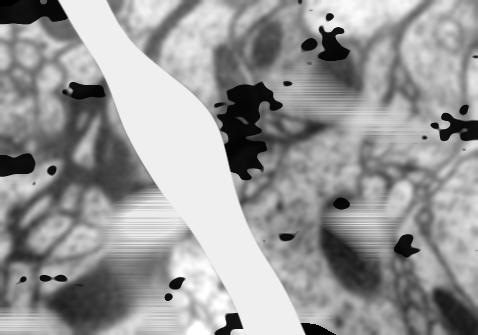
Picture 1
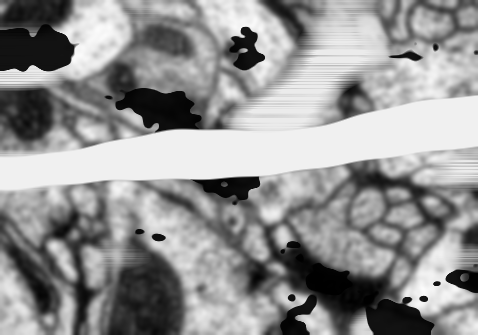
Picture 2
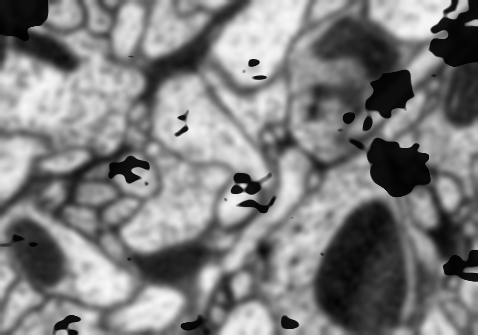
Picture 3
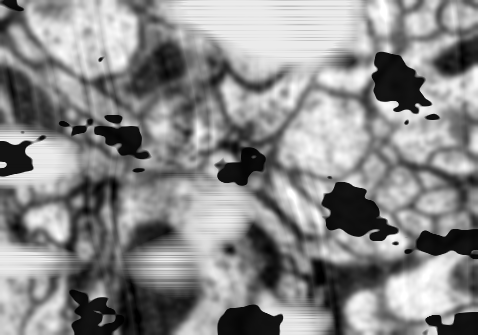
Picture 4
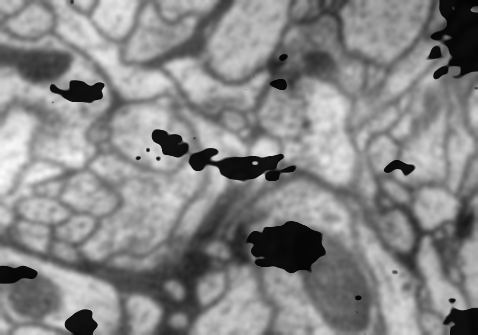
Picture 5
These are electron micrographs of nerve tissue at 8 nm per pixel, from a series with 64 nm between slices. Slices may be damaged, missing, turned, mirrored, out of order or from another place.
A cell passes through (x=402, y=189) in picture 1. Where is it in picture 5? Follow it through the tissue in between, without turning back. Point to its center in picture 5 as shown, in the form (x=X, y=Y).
(x=435, y=205)

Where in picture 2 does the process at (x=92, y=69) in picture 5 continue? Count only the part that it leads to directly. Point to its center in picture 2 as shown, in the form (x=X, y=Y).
(x=449, y=80)

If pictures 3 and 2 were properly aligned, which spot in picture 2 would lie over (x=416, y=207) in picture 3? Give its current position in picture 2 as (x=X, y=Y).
(x=95, y=267)

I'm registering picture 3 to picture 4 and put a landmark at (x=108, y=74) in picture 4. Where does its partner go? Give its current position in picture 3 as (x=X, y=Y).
(x=412, y=32)

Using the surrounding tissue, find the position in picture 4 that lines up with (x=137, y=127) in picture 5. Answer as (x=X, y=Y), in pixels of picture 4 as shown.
(x=337, y=129)

